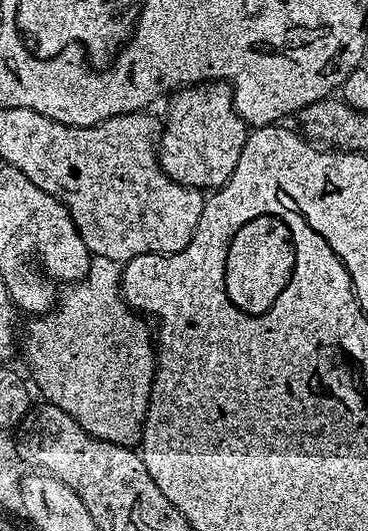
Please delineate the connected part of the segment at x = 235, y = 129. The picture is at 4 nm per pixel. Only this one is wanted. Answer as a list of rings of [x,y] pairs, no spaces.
[[[224,82],[194,84],[172,93],[170,100],[157,146],[161,168],[185,188],[221,188],[231,178],[239,154],[243,154],[247,135],[245,121],[233,109],[232,89]]]

